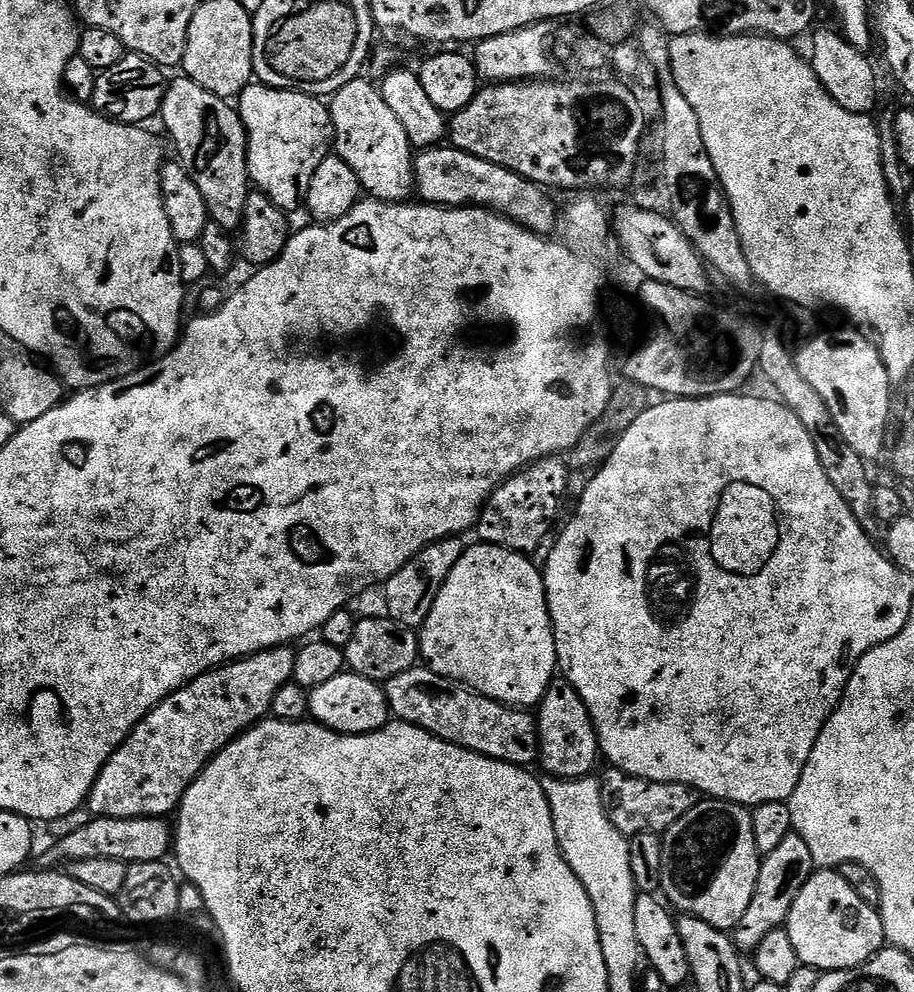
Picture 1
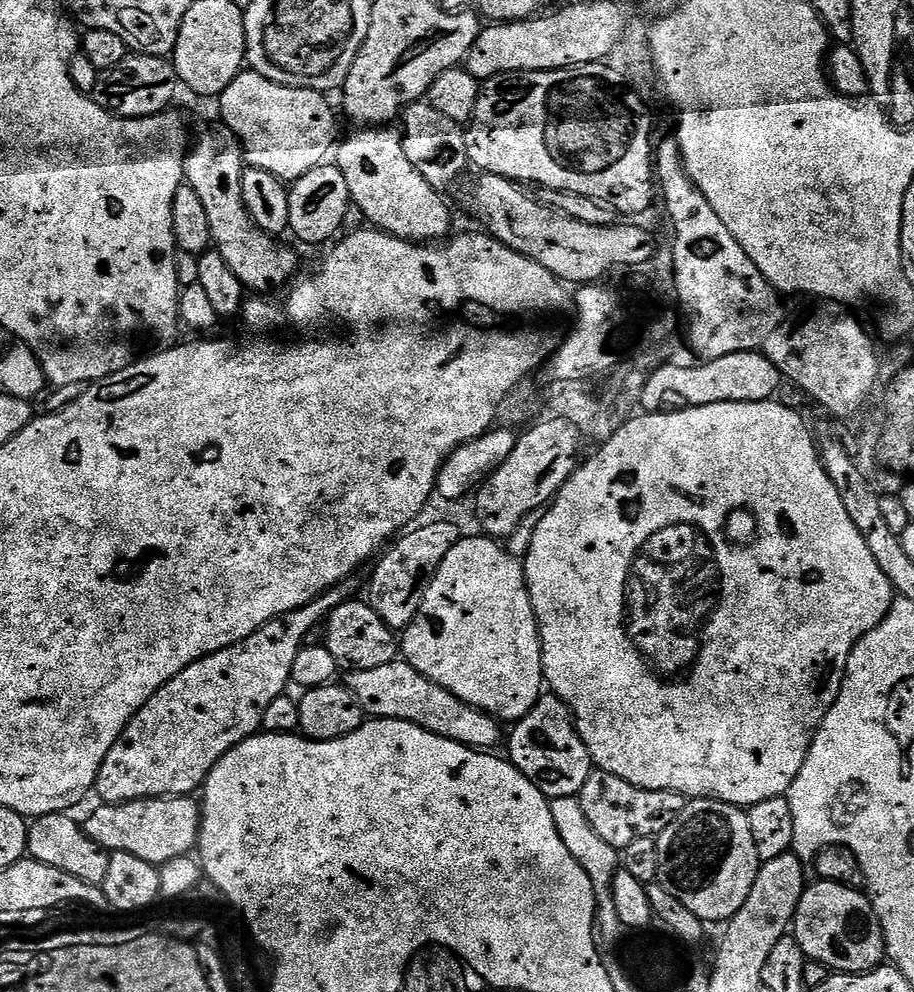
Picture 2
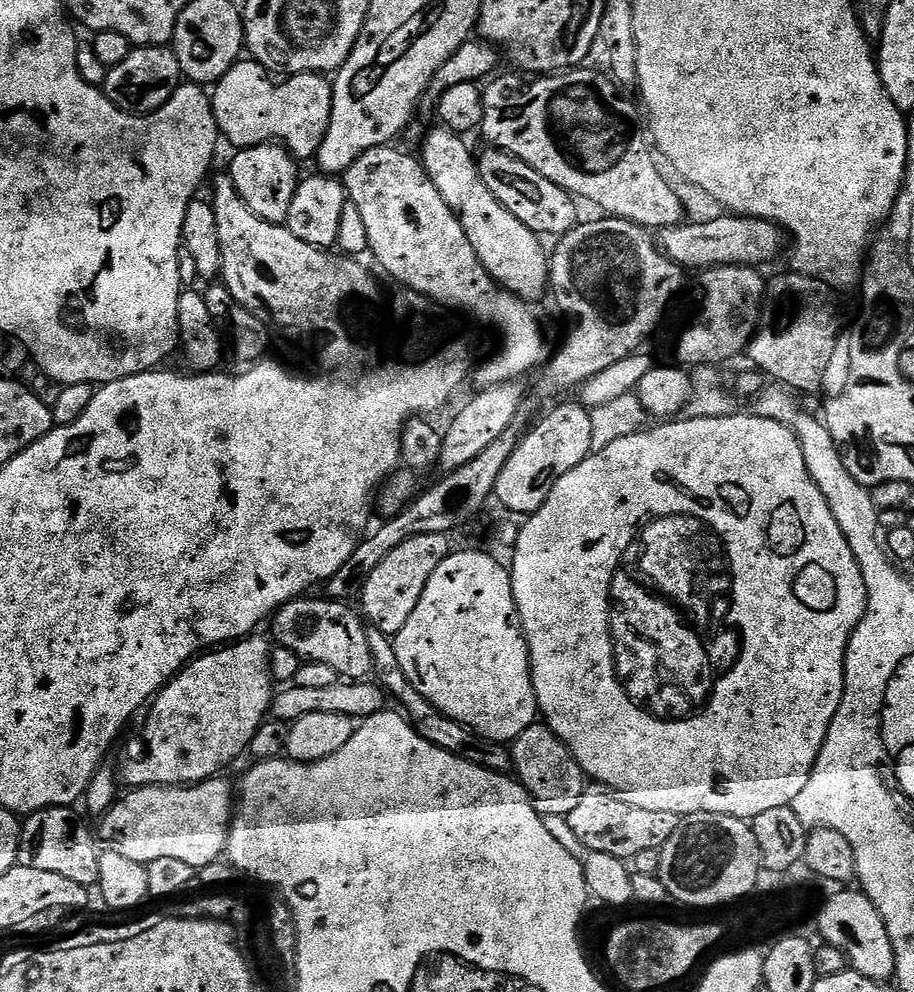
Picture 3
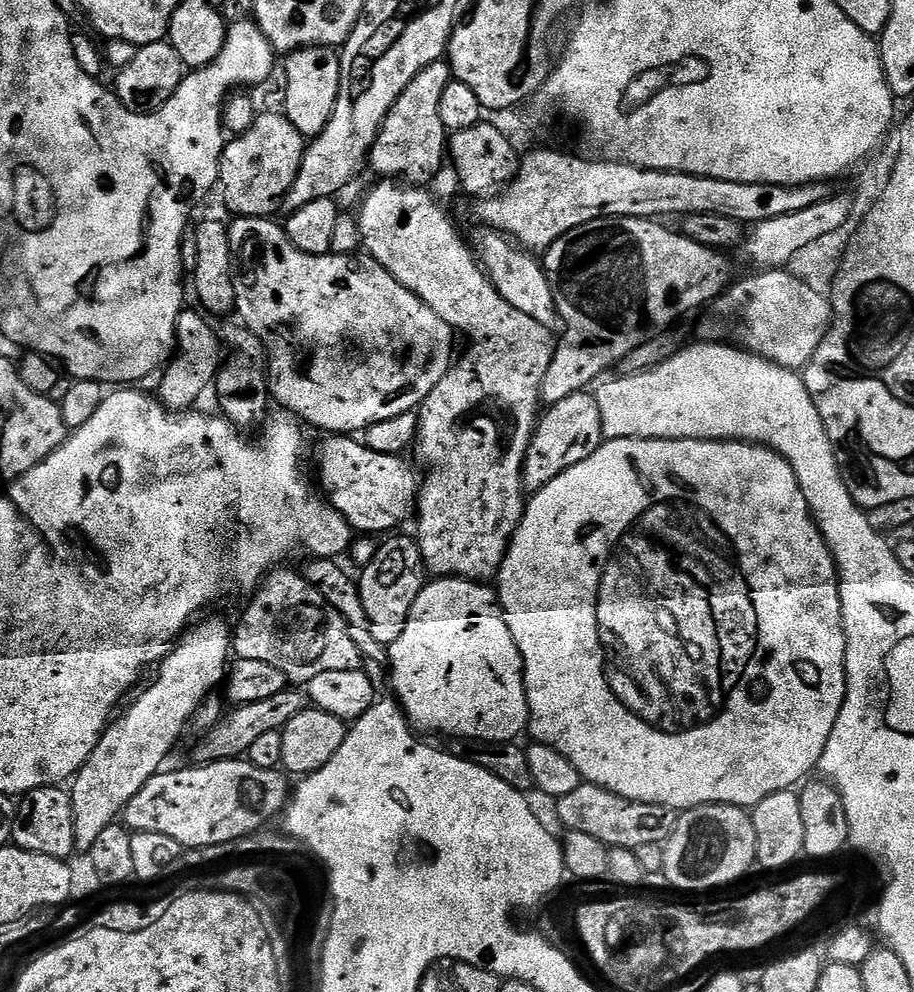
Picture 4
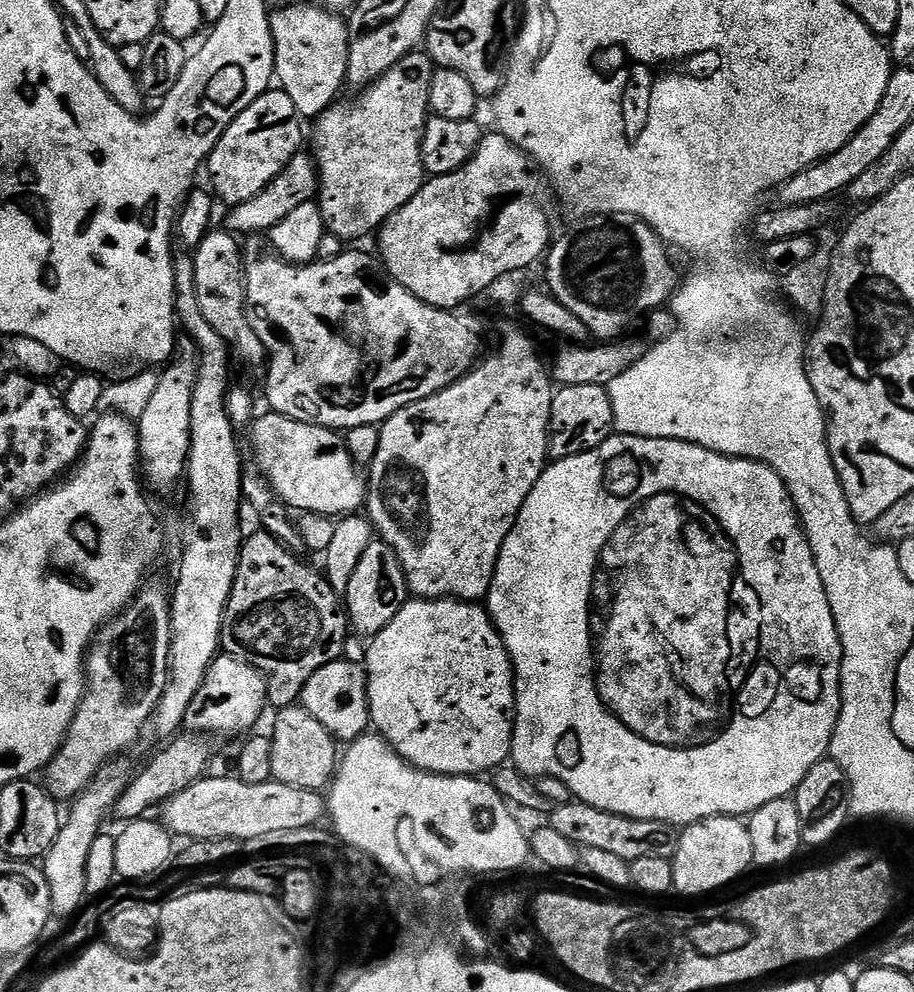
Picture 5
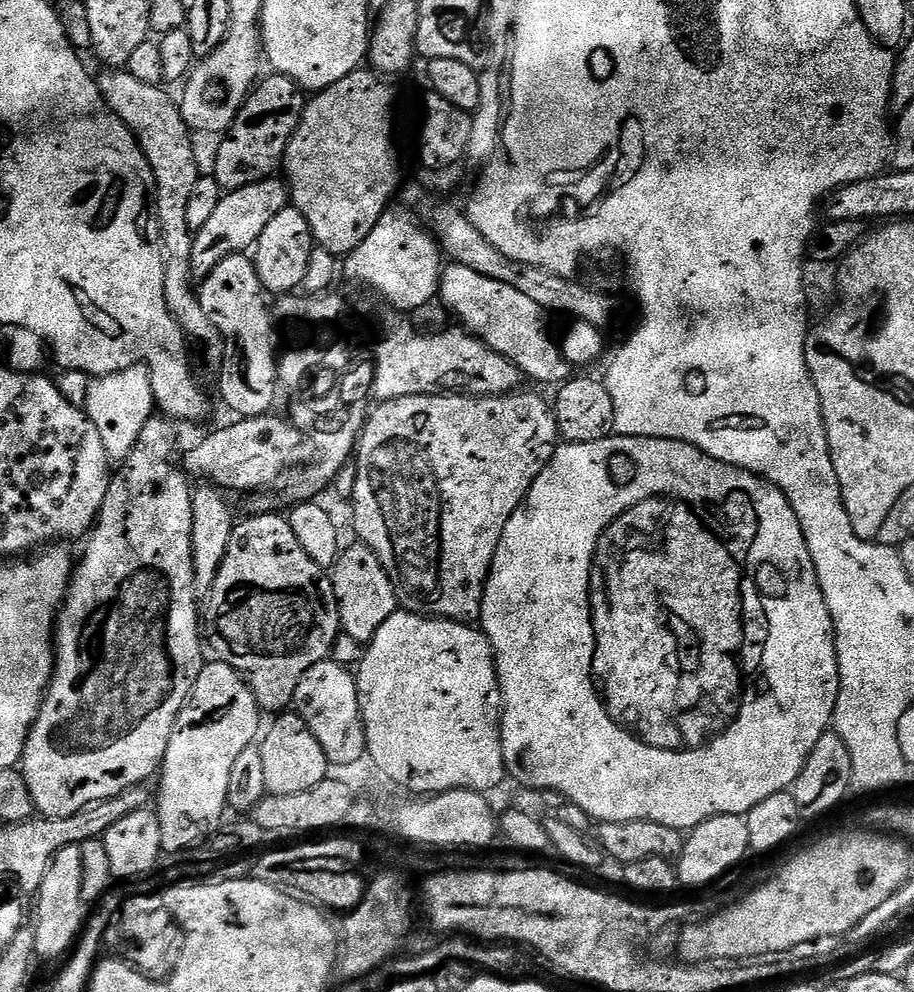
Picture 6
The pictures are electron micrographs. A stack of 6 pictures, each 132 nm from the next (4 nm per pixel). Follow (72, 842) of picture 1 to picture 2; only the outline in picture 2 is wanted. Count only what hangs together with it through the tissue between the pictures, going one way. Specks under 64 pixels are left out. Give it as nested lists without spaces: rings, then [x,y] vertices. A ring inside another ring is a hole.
[[[157,796],[150,800],[125,800],[122,804],[101,803],[83,821],[84,833],[109,853],[125,852],[157,866],[170,858],[189,855],[200,838],[202,808],[192,796]]]

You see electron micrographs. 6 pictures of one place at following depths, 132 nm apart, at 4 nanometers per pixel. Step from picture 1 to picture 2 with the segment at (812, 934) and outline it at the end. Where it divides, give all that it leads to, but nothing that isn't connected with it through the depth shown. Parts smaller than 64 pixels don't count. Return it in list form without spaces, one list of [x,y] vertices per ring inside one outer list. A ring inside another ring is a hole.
[[[822,879],[815,883],[805,887],[794,921],[794,935],[805,957],[840,974],[871,972],[881,967],[886,960],[884,931],[871,899],[856,886]]]

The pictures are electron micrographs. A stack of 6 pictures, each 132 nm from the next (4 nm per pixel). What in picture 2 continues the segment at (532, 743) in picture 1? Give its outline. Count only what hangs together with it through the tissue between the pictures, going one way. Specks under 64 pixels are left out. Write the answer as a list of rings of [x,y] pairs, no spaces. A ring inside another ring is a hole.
[[[403,659],[391,660],[386,666],[374,666],[374,670],[349,671],[346,686],[358,698],[369,717],[382,720],[405,720],[433,732],[436,736],[450,738],[459,744],[467,744],[477,750],[495,749],[500,740],[501,721],[487,712],[471,708],[466,702],[454,698],[450,690],[430,682],[414,666]]]

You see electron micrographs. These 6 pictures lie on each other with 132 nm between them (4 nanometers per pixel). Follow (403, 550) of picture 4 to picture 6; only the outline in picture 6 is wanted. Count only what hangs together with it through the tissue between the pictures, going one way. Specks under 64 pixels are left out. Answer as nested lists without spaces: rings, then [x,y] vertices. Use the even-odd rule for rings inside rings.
[[[357,542],[349,549],[341,551],[330,569],[332,589],[336,595],[336,605],[340,615],[340,627],[345,637],[357,640],[360,646],[367,645],[374,634],[398,610],[394,586],[382,570],[382,562],[366,545]]]

